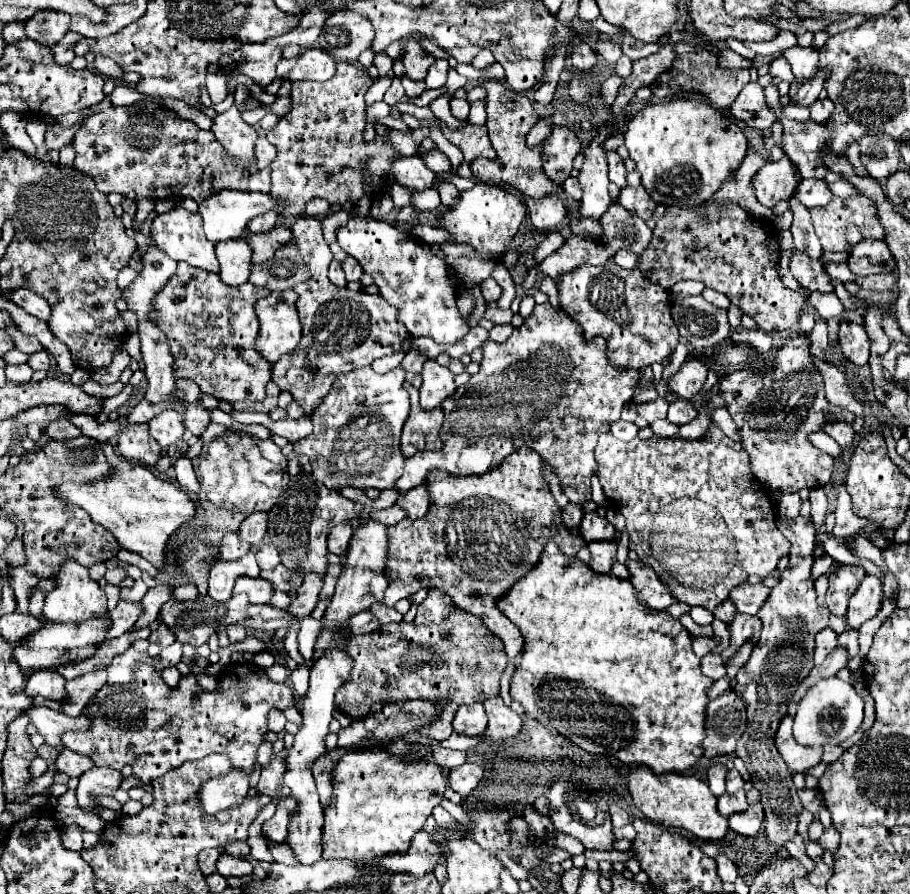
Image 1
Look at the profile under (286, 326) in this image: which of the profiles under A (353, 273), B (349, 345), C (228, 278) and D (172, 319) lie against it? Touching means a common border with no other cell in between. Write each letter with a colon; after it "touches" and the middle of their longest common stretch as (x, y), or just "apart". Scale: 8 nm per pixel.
A: apart
B: touches (300, 326)
C: apart
D: touches (258, 333)

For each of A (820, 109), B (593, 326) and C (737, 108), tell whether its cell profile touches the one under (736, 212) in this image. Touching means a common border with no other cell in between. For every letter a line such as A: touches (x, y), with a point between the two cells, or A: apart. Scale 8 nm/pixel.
A: apart
B: touches (649, 280)
C: apart

